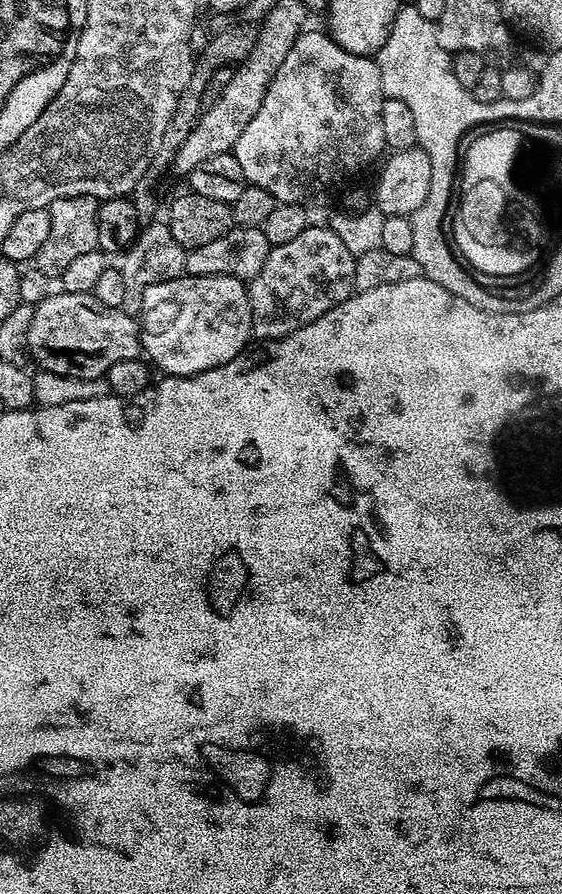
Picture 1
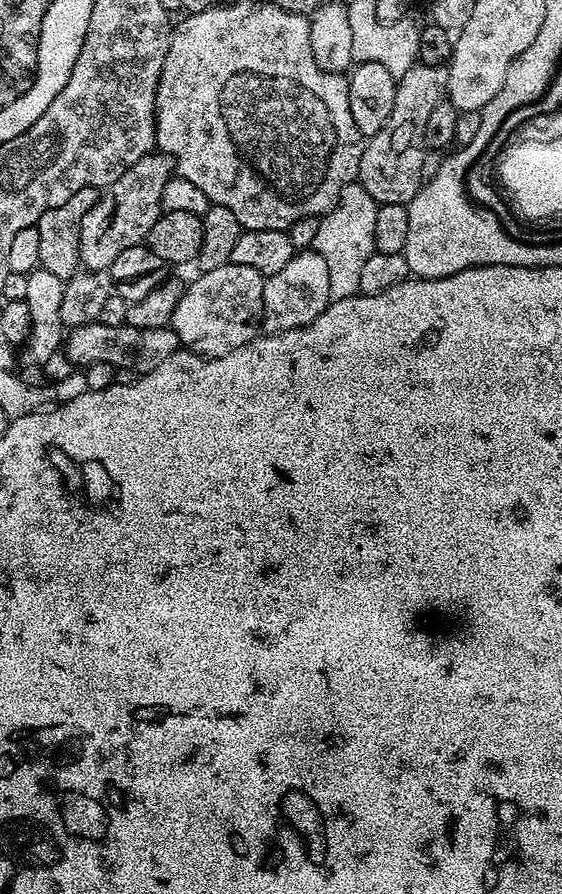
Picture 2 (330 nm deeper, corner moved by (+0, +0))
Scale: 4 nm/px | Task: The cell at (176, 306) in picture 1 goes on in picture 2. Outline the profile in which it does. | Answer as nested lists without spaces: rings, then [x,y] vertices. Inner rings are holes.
[[[226,263],[218,270],[200,272],[197,280],[185,287],[178,306],[174,306],[171,327],[176,331],[181,345],[187,351],[195,352],[198,356],[211,358],[213,356],[225,356],[250,341],[256,339],[262,328],[264,307],[262,306],[262,290],[265,277],[258,270],[250,266],[238,266],[234,263]]]

